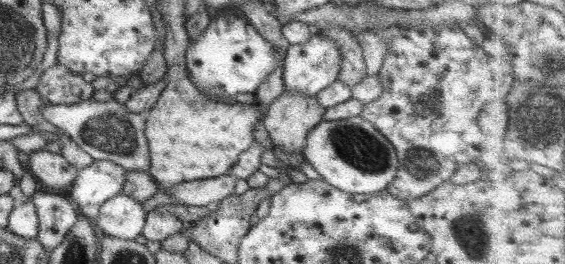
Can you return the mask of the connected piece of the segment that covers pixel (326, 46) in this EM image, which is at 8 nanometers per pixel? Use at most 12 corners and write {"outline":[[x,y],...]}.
{"outline":[[313,33],[287,48],[286,91],[316,96],[340,73],[339,44]]}

